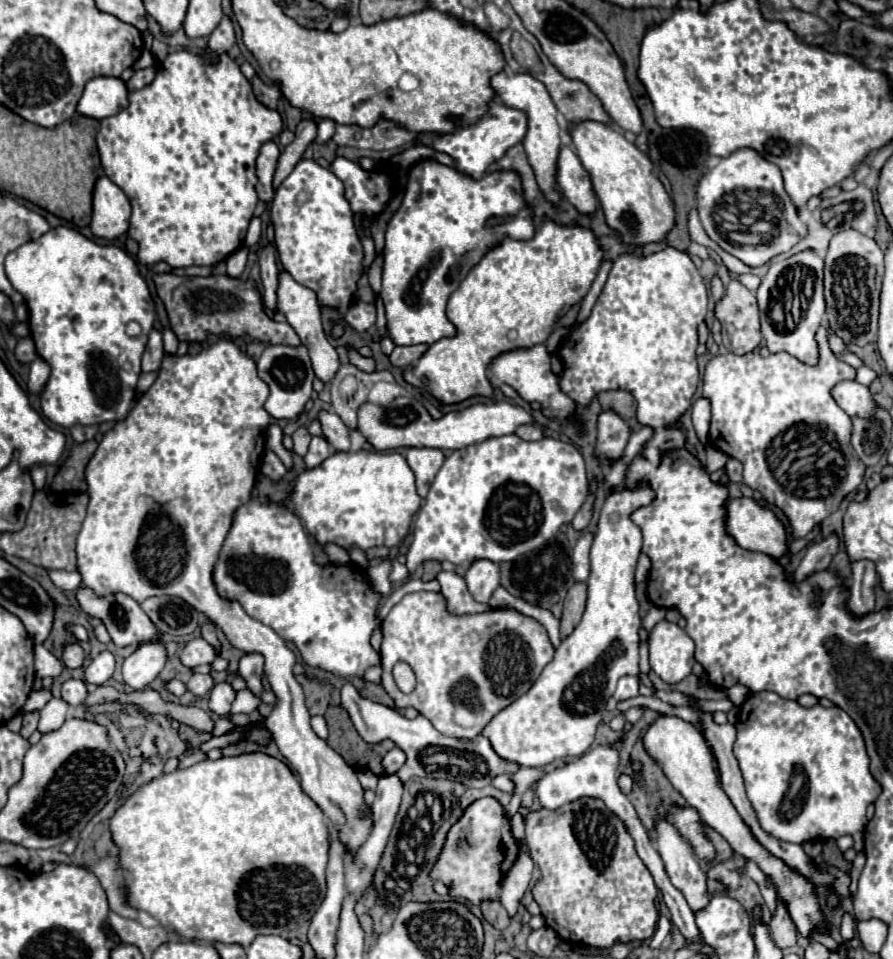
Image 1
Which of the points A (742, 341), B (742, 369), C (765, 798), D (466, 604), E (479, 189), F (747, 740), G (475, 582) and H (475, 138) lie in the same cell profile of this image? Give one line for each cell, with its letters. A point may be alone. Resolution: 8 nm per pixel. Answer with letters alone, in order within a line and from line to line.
A
B
C F
D
E
G
H

